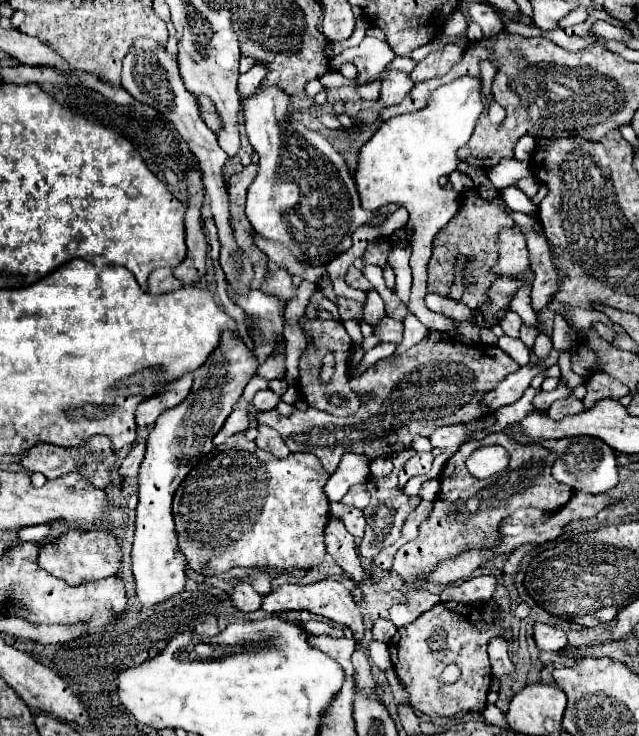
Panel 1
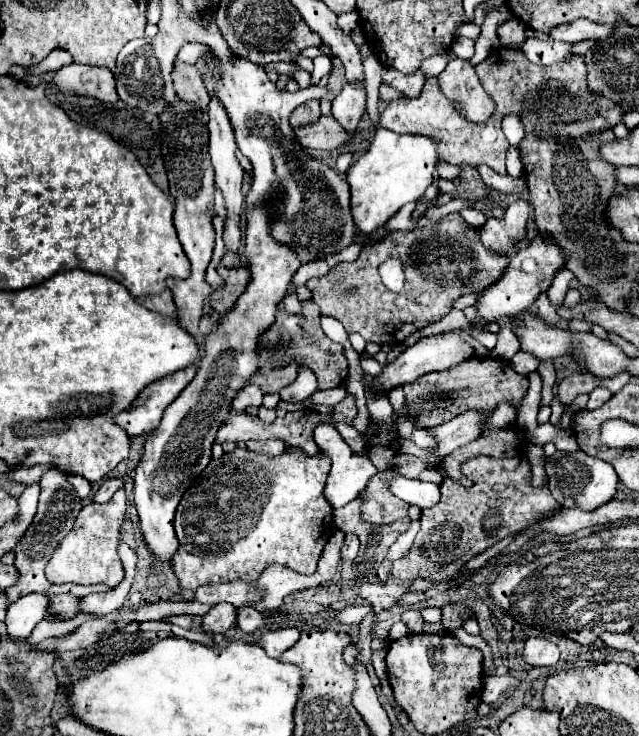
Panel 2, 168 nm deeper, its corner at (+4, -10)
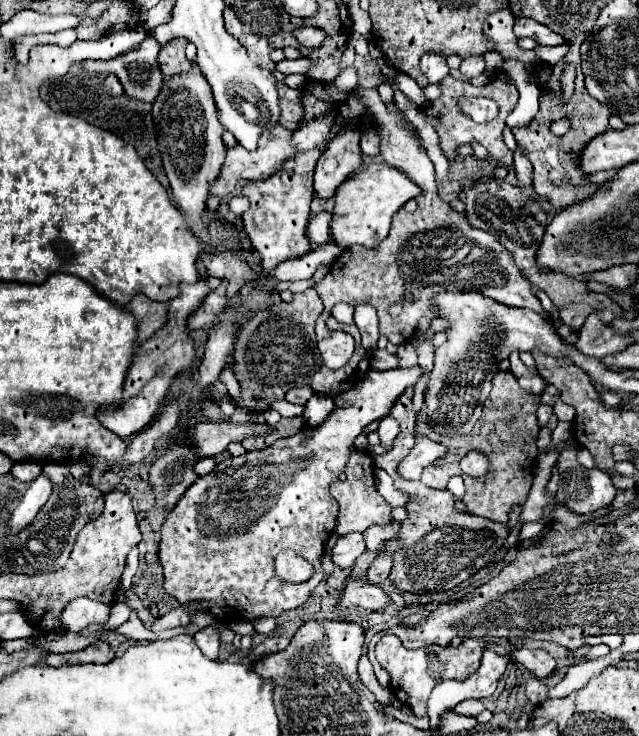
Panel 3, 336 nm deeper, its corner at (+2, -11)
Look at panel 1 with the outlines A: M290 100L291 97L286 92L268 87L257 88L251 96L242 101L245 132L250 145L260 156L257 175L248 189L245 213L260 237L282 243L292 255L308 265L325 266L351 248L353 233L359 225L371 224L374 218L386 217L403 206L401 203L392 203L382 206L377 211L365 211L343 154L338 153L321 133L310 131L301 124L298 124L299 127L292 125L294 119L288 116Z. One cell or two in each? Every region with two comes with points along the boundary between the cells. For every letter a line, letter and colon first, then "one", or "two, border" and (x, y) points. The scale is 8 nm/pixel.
A: one

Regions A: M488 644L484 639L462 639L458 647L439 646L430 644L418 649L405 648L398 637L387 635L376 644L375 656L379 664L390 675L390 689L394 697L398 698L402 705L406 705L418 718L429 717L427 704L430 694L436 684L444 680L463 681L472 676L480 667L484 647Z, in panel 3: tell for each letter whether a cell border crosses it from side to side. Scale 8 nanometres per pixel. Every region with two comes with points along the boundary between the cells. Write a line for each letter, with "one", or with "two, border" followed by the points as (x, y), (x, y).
A: one

